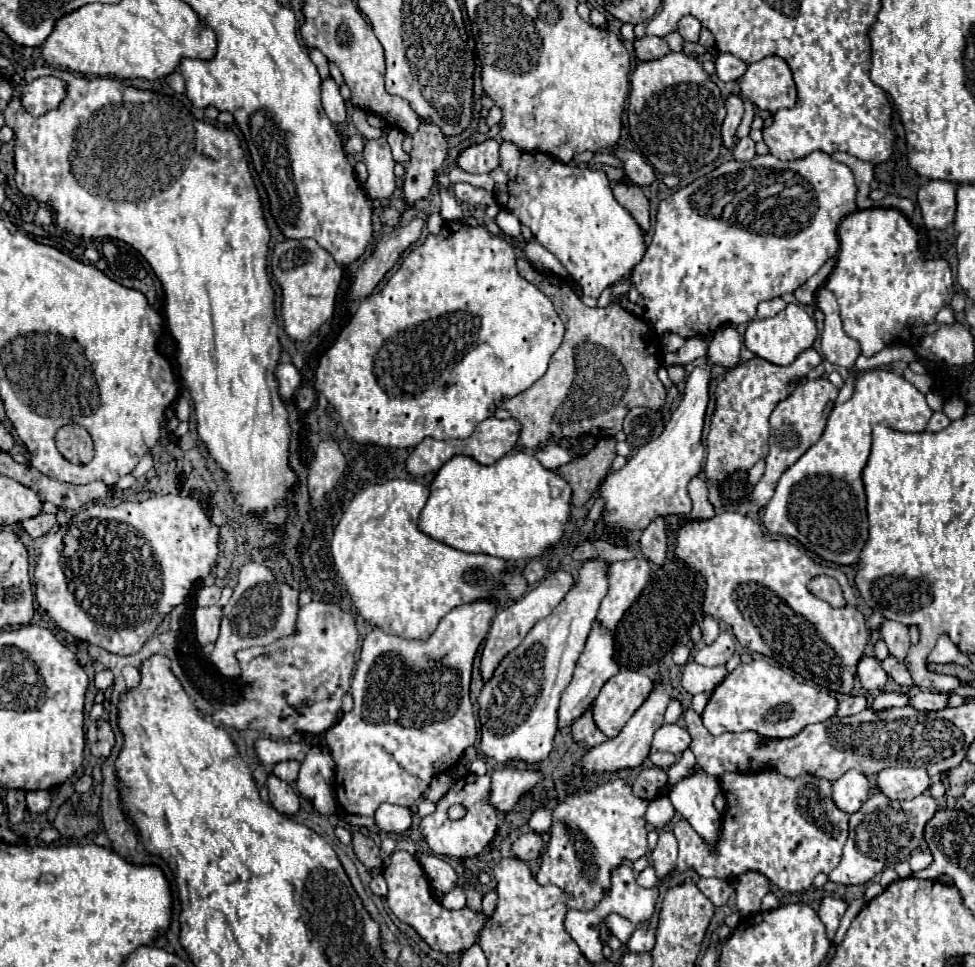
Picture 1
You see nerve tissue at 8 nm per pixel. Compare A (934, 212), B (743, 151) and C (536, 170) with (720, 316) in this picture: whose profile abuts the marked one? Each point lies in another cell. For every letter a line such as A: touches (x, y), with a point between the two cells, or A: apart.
A: apart
B: touches (744, 161)
C: touches (640, 259)

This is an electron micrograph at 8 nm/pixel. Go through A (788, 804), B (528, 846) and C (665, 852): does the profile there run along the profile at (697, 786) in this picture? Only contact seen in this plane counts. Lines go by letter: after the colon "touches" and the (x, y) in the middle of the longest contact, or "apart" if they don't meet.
A: touches (693, 829)
B: apart
C: apart

